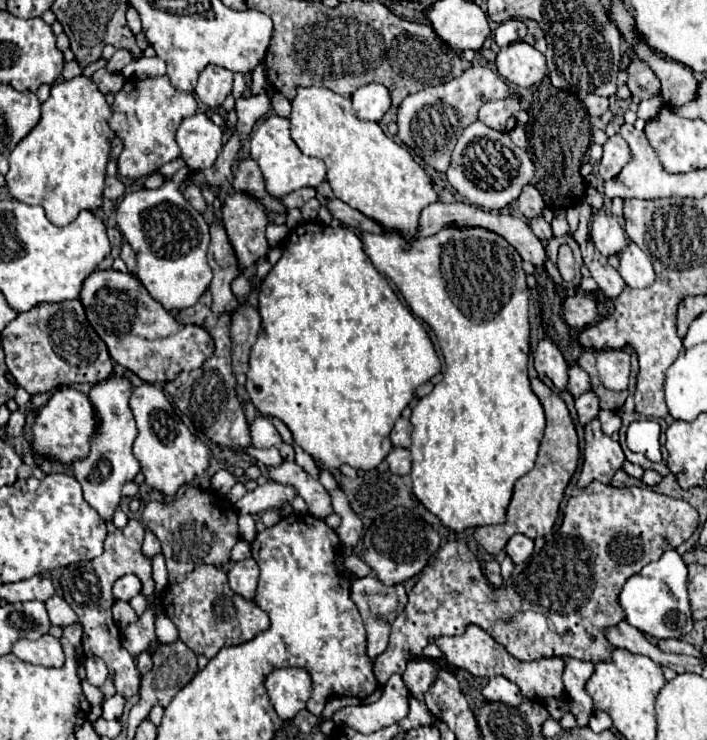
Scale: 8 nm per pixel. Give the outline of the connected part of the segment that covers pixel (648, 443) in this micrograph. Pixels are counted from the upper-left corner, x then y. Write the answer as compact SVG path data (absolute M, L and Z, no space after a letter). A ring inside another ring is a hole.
M655 420L631 422L627 430L627 446L633 452L641 452L651 462L661 462L659 424Z

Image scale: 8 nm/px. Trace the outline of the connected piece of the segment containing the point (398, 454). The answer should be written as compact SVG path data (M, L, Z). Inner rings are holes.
M395 448L389 456L387 456L387 464L389 464L389 470L393 474L399 474L399 476L405 476L411 472L411 454L409 450L405 448Z

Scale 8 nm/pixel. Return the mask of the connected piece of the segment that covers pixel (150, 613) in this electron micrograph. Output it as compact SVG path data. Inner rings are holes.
M155 606L147 608L137 622L129 624L123 630L123 636L125 636L125 648L133 656L137 656L143 650L149 650L151 642L155 640Z

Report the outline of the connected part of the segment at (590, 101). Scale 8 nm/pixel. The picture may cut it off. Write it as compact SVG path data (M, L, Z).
M587 94L583 104L591 116L601 116L605 110L609 110L609 100L603 96L595 96L595 94Z

